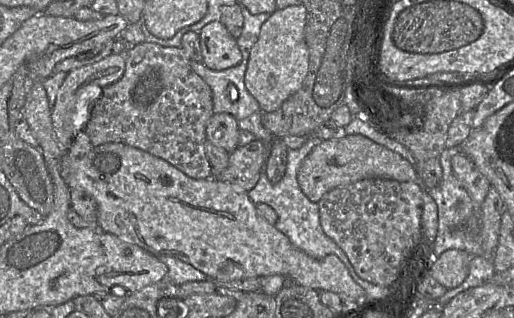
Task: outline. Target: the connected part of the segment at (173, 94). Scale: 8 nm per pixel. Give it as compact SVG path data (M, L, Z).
M144 41L129 46L125 60L123 76L103 88L85 129L76 133L66 154L80 158L102 144L123 143L166 160L191 178L211 177L205 142L206 125L214 114L212 92L191 68L184 49Z

